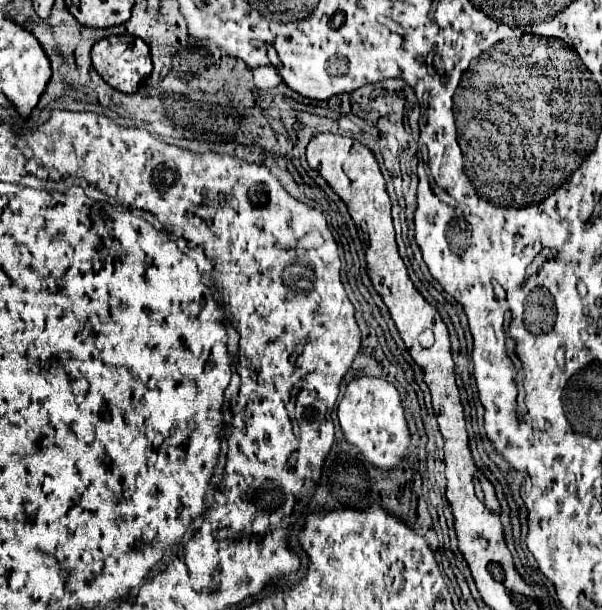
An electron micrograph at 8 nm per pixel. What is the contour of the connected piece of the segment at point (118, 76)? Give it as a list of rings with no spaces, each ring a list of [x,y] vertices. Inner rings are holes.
[[[111,35],[95,43],[93,51],[93,67],[103,77],[105,83],[109,83],[113,89],[121,93],[135,93],[141,83],[151,75],[153,61],[149,55],[149,45],[143,39],[135,39],[131,35]]]

